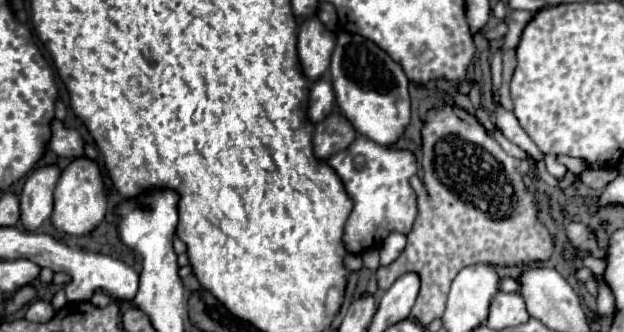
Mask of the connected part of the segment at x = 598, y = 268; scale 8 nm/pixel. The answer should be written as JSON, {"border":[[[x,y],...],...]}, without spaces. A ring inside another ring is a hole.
{"border":[[[585,255],[585,257],[581,257],[583,259],[583,263],[585,263],[585,267],[589,267],[599,279],[601,279],[601,283],[605,281],[603,279],[603,273],[605,273],[605,261],[603,259],[597,259],[597,257],[591,257],[591,255]]]}

